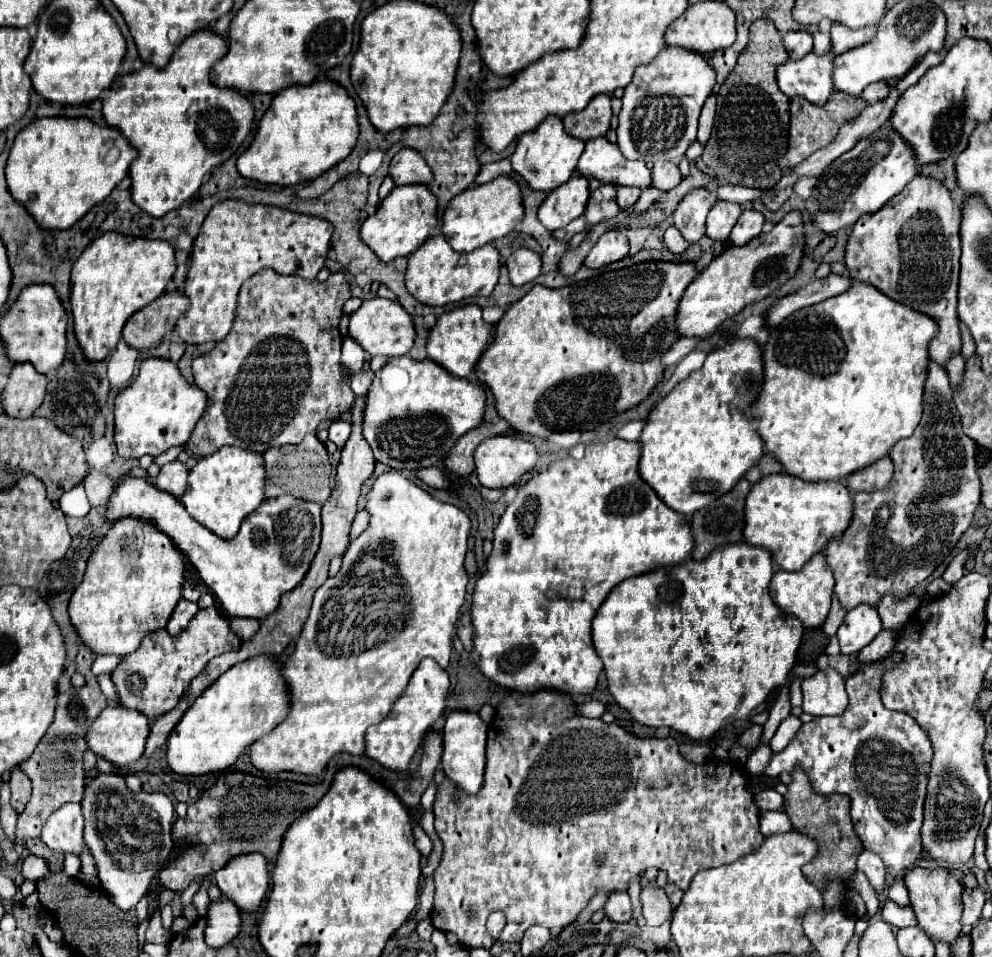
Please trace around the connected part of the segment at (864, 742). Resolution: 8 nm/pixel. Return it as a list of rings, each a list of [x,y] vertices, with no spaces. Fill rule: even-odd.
[[[892,653],[884,661],[864,669],[864,673],[856,673],[854,677],[846,679],[846,691],[850,697],[848,709],[836,717],[814,717],[812,723],[804,723],[798,735],[790,741],[790,745],[774,753],[770,765],[766,767],[766,775],[782,775],[794,773],[798,767],[806,773],[812,791],[822,797],[830,797],[834,793],[844,793],[852,799],[852,821],[856,827],[856,835],[860,837],[864,849],[876,853],[882,861],[886,871],[900,879],[906,875],[908,869],[916,865],[922,857],[922,843],[920,843],[920,827],[924,817],[924,801],[926,801],[926,787],[928,787],[928,773],[930,763],[934,757],[934,747],[930,737],[924,729],[908,715],[900,711],[890,711],[884,707],[880,699],[882,675],[886,671],[896,669],[904,661],[904,653]]]

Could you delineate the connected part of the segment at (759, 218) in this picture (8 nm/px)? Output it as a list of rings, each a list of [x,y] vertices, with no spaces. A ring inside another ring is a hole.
[[[748,209],[740,215],[740,219],[736,221],[732,233],[730,233],[730,243],[732,245],[744,245],[748,243],[750,239],[758,237],[762,227],[764,227],[766,219],[760,211],[754,211],[754,209]]]

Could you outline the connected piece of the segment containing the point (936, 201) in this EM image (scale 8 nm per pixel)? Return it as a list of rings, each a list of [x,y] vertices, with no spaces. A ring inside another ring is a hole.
[[[916,175],[904,187],[904,191],[900,191],[896,197],[892,197],[892,201],[888,201],[888,205],[884,205],[884,209],[860,217],[854,223],[846,245],[846,267],[852,279],[878,287],[890,299],[930,315],[940,325],[938,335],[930,343],[930,359],[942,367],[950,361],[950,357],[954,357],[962,349],[958,315],[956,315],[958,271],[960,271],[960,263],[958,263],[960,221],[962,221],[962,209],[952,201],[950,191],[944,187],[944,183],[932,177]]]

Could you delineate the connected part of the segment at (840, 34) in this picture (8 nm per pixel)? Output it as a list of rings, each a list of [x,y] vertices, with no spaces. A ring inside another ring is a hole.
[[[832,23],[832,51],[836,55],[840,53],[846,53],[858,45],[864,45],[872,39],[872,29],[870,27],[864,27],[864,29],[850,29],[842,23]]]

